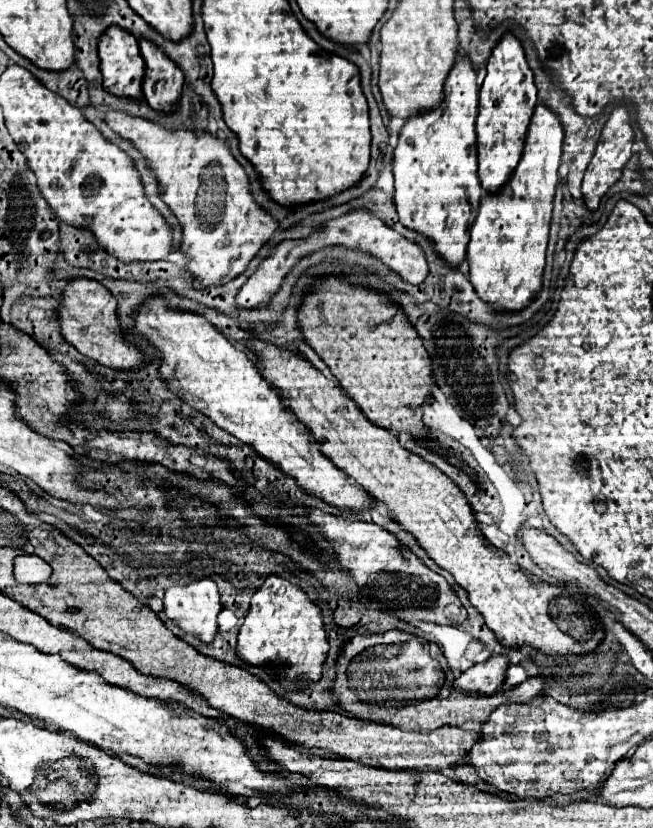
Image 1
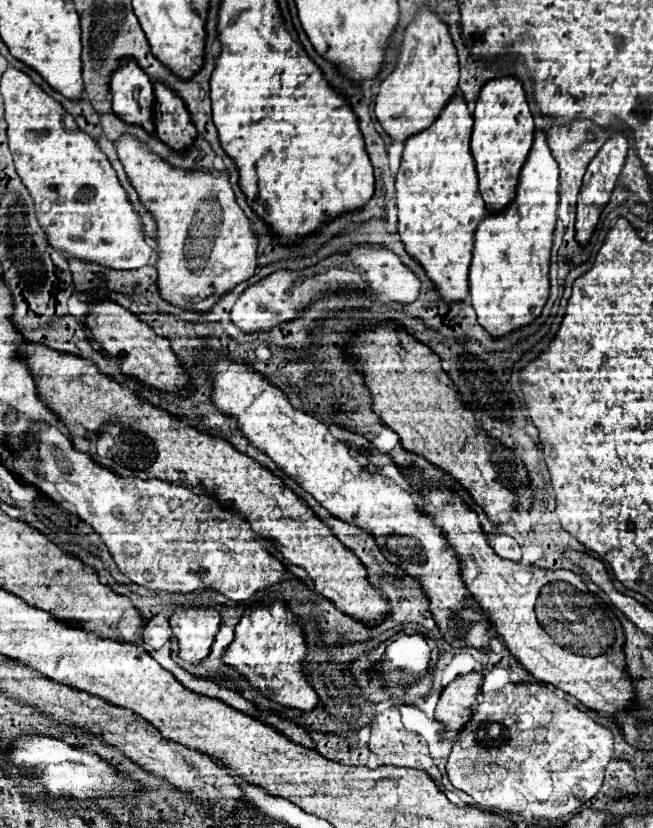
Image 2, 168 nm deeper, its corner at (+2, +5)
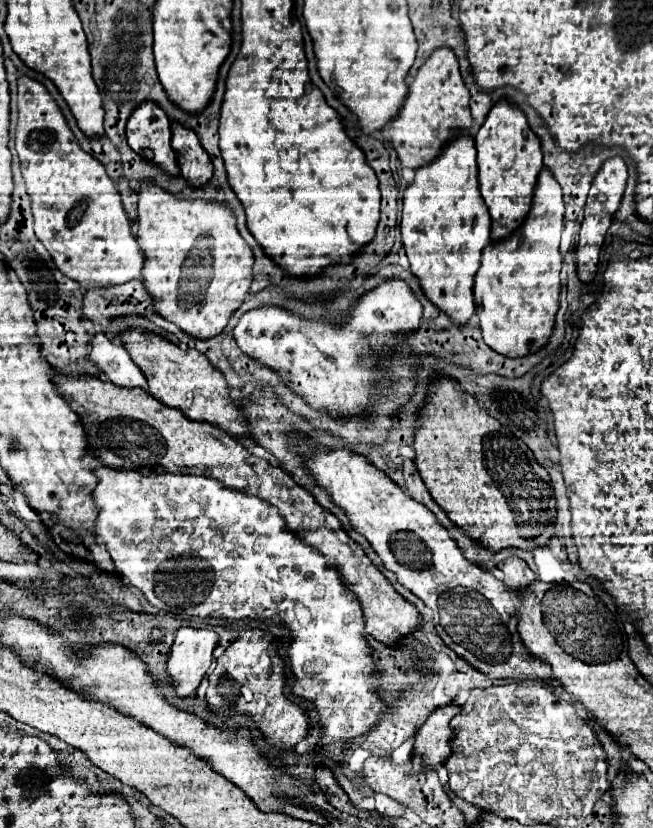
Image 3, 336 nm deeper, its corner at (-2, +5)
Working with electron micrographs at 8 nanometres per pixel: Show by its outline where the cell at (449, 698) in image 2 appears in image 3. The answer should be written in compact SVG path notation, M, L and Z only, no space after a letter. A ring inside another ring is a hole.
M442 706L436 708L428 720L424 722L424 726L418 730L418 734L414 736L414 748L412 748L412 756L420 756L424 766L434 768L442 762L446 762L446 758L450 756L450 738L452 738L452 728L450 728L450 720L452 716L456 716L460 712L458 706Z

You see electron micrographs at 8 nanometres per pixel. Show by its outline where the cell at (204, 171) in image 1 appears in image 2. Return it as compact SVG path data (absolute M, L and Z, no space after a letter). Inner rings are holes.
M126 132L116 140L116 150L128 180L158 222L156 268L164 300L190 308L188 304L194 306L208 296L220 298L254 274L258 240L236 202L228 172L176 168Z

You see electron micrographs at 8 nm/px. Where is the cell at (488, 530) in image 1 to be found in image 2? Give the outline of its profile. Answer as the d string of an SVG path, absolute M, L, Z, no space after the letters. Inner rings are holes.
M492 534L490 544L500 558L508 558L508 560L516 560L516 562L520 560L520 546L514 538L510 538L506 534Z

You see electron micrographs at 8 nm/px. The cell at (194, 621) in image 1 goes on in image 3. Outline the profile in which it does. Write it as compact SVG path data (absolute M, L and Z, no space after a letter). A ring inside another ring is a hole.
M180 628L176 632L166 672L178 698L188 698L196 692L208 674L216 642L214 630Z

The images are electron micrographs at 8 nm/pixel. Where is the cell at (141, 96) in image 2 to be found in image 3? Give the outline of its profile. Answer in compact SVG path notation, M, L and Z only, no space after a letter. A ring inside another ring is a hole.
M154 102L140 104L126 126L128 146L140 154L144 160L160 166L168 176L180 174L176 164L176 152L170 146L170 120L164 116L164 110Z

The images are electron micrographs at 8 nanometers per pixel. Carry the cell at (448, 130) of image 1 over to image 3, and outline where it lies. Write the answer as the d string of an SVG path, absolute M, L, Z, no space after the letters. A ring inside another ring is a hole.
M460 136L444 146L444 152L430 162L416 170L416 180L404 190L404 210L402 210L402 244L406 256L410 260L412 274L420 280L422 292L456 324L468 324L476 312L472 286L474 276L480 266L480 256L486 244L490 242L490 216L488 208L478 190L478 168L476 168L476 148L474 140L468 136Z

